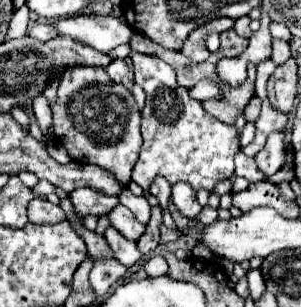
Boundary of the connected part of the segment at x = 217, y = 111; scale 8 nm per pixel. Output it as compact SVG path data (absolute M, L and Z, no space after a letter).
M249 63L249 77L239 89L231 89L227 85L219 87L221 89L221 99L209 99L203 101L203 107L207 113L217 117L223 123L235 125L235 119L243 113L245 105L251 101L253 93L253 83L255 83L255 65Z

